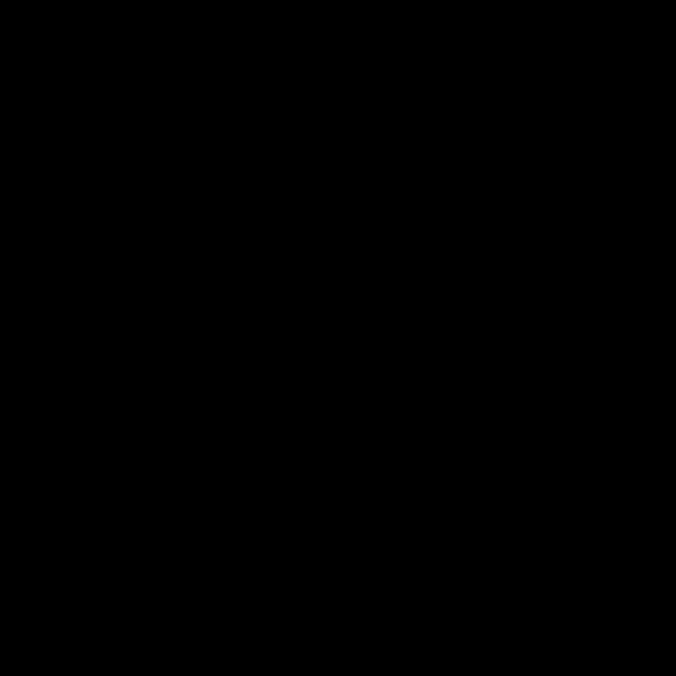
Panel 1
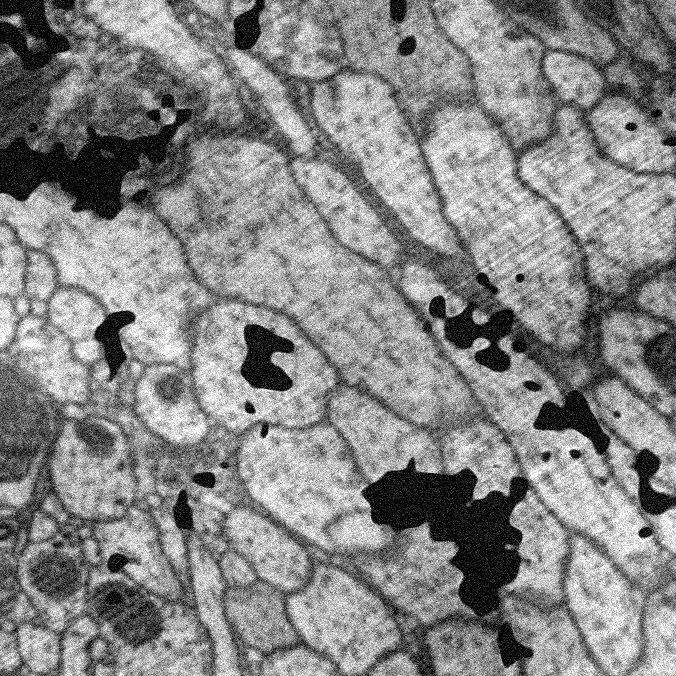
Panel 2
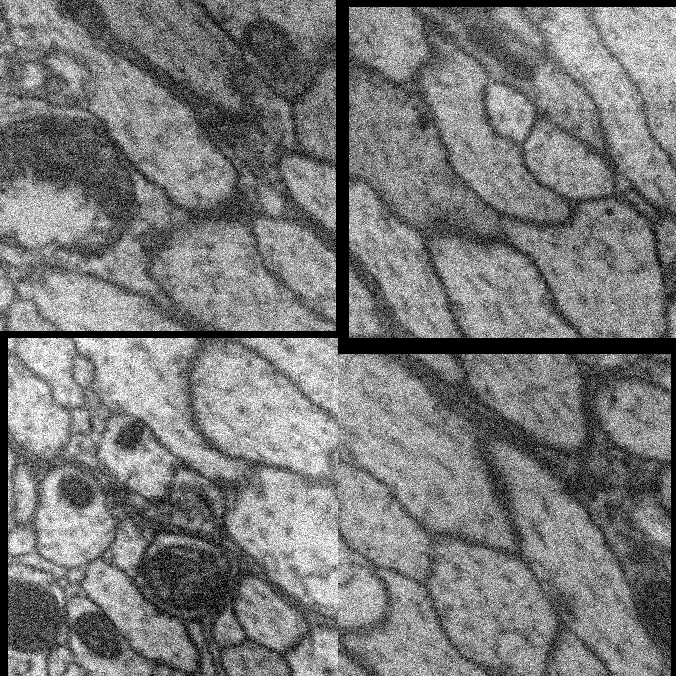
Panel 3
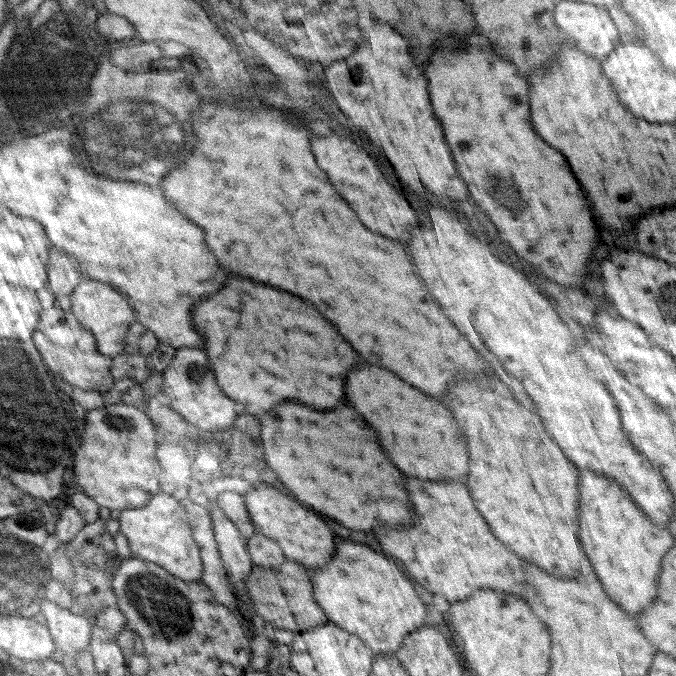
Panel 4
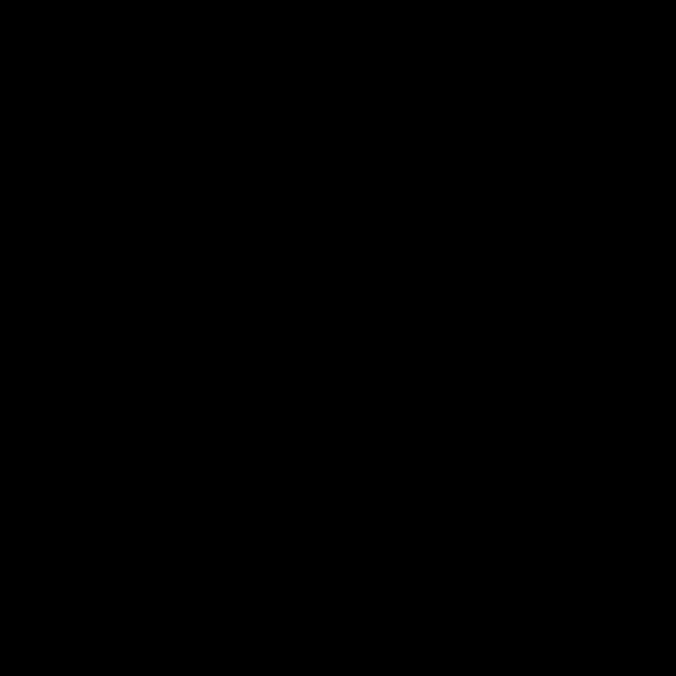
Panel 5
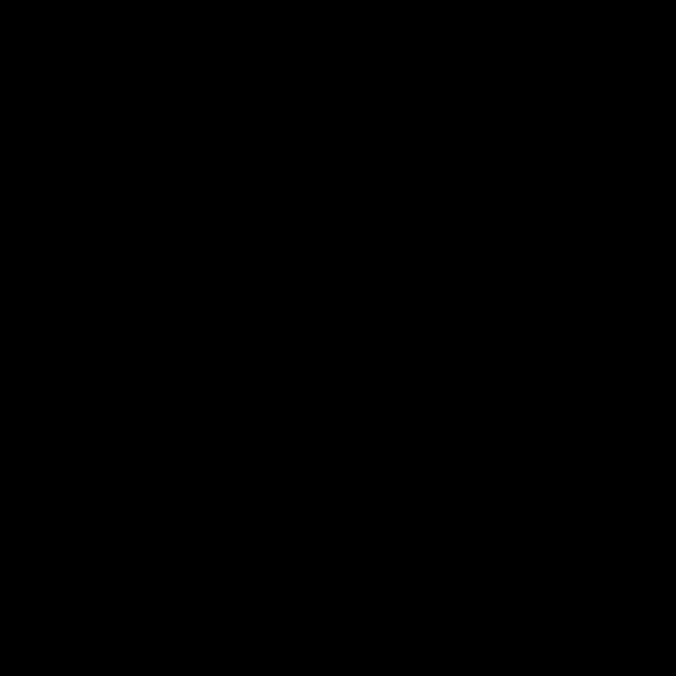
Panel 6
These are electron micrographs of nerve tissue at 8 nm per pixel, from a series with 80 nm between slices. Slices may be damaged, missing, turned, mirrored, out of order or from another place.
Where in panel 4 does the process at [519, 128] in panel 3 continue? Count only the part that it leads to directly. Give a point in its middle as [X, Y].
[589, 27]

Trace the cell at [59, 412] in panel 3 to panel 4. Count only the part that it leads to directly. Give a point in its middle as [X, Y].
[70, 348]

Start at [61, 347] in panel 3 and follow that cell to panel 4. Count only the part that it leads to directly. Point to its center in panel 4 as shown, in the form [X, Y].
[99, 306]

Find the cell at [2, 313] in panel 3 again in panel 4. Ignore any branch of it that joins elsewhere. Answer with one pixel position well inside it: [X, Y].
[64, 279]

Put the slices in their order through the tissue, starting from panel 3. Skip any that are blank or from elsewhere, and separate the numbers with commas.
3, 2, 4

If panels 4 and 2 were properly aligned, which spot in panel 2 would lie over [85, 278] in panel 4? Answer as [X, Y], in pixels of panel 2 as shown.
[60, 287]

